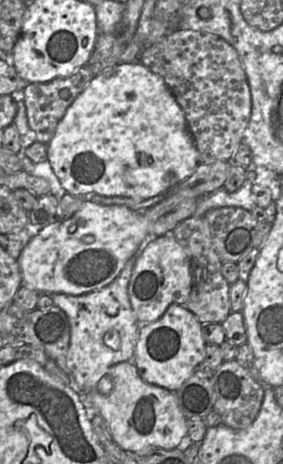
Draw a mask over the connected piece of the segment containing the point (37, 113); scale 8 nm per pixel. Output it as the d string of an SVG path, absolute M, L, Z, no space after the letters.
M83 66L69 77L56 78L47 83L29 83L24 88L23 95L28 124L36 134L36 141L46 145L51 141L57 125L68 107L84 91L94 76L86 66Z

